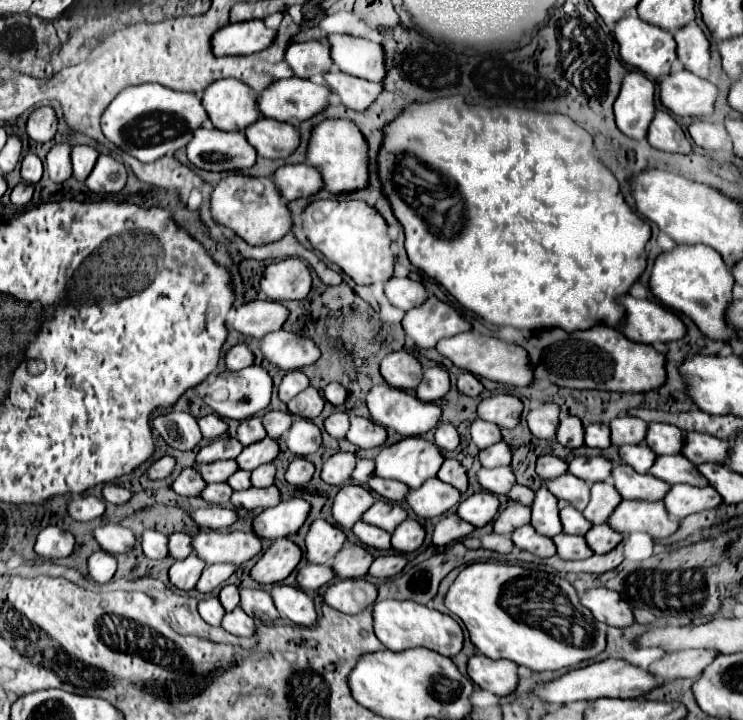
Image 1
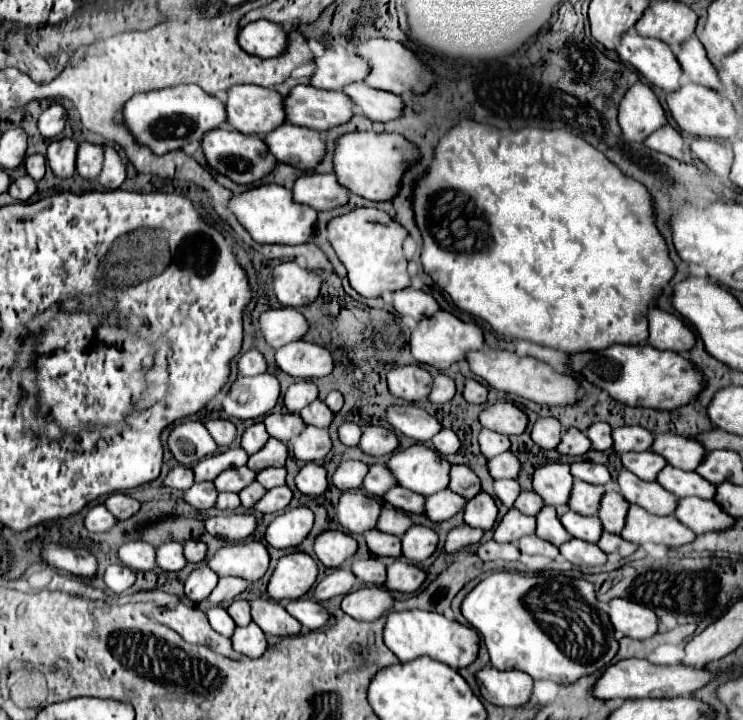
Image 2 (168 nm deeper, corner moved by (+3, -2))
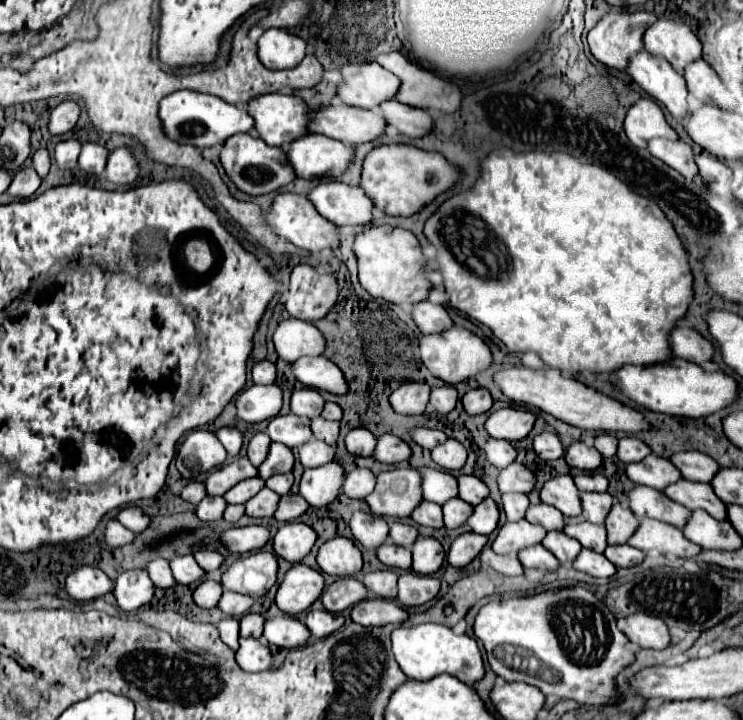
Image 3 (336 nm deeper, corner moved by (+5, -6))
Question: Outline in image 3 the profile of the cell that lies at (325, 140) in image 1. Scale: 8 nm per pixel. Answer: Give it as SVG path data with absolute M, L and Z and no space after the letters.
M387 143L377 145L367 153L361 169L359 187L383 213L409 217L425 207L435 195L449 189L457 181L457 177L457 169L449 165L449 161L441 153L423 151L415 145L405 143Z

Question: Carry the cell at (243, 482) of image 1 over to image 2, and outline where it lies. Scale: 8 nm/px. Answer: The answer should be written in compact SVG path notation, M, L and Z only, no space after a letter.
M255 481L255 483L251 483L249 487L245 487L245 489L239 493L241 505L243 505L245 509L253 509L253 505L255 505L263 495L265 495L265 487Z

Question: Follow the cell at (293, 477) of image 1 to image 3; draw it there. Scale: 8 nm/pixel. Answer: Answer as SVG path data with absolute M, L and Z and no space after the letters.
M335 461L315 467L315 469L305 469L299 483L299 495L311 507L323 507L337 497L343 475L345 475L343 467Z

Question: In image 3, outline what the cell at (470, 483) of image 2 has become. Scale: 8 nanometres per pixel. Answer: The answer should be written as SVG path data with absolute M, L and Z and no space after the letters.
M459 475L457 481L459 481L459 497L469 505L477 505L489 495L487 485L473 475Z

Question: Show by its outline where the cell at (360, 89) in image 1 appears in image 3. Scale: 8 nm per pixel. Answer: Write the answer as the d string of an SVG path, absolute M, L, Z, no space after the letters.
M395 99L383 101L379 109L383 111L387 125L393 125L397 131L401 131L407 137L423 137L433 127L433 117L429 111L403 105Z

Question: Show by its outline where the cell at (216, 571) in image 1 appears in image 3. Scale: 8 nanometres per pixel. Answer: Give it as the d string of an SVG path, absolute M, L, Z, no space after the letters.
M223 591L217 607L229 615L229 617L243 617L245 611L249 611L249 607L253 605L253 599L249 595L241 595L241 593L235 593L235 591Z

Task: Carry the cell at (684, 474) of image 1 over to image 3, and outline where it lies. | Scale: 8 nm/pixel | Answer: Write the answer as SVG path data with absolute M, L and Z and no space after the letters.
M679 479L677 483L667 485L663 493L691 511L705 509L715 519L727 519L725 503L719 501L719 497L715 497L715 491L711 489L709 483L695 483L695 481Z

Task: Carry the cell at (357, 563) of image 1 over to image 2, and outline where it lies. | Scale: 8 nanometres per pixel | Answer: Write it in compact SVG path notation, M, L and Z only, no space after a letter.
M361 559L361 561L353 561L351 565L351 571L361 583L377 585L377 587L385 585L385 569L387 569L385 563L381 563L379 559Z

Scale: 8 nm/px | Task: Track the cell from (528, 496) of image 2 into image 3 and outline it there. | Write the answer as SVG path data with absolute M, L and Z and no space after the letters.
M537 503L537 505L529 505L527 513L525 513L525 519L529 523L535 523L535 525L541 525L545 527L547 531L551 529L557 529L561 531L563 529L563 513L557 511L555 507L547 505L547 503Z

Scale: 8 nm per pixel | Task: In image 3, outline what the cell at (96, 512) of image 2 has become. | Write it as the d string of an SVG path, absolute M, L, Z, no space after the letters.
M117 519L107 521L105 525L105 541L111 547L119 547L119 545L127 545L135 539L135 533L131 533L129 529L125 529Z

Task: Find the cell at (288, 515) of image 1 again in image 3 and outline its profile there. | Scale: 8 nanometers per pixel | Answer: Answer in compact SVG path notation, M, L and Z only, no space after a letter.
M285 523L273 535L273 549L289 563L299 563L313 547L317 533L305 523Z

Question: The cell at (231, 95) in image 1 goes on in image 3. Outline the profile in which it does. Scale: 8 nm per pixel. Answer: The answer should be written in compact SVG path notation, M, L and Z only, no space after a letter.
M267 93L251 97L247 113L255 119L253 129L267 145L285 145L307 131L307 109L295 95Z

